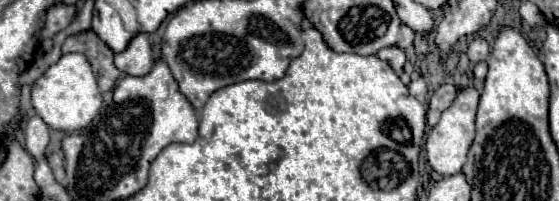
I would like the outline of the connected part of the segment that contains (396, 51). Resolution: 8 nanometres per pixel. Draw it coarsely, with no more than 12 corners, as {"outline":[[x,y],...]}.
{"outline":[[382,48],[376,56],[398,76],[406,62],[404,50]]}

